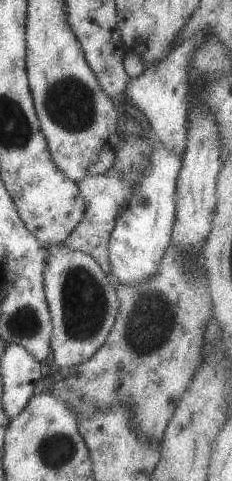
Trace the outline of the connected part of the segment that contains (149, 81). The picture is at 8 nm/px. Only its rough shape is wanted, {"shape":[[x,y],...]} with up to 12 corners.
{"shape":[[198,33],[129,77],[124,96],[183,154]]}

